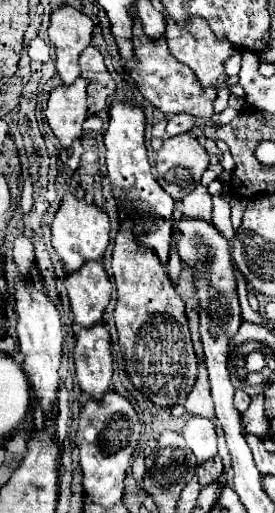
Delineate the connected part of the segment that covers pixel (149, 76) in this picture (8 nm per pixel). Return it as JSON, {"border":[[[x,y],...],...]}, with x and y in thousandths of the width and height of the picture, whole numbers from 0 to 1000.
{"border":[[[509,37],[487,41],[487,99],[495,99],[495,119],[458,127],[480,154],[495,158],[509,181],[524,185],[524,193],[538,193],[567,212],[582,212],[589,220],[698,220],[705,228],[742,228],[764,232],[778,224],[778,193],[785,193],[785,173],[749,173],[727,170],[713,146],[698,142],[698,135],[684,135],[684,127],[655,123],[604,92],[604,80],[582,76],[567,84],[553,84],[524,60],[516,60],[516,45]]]}

